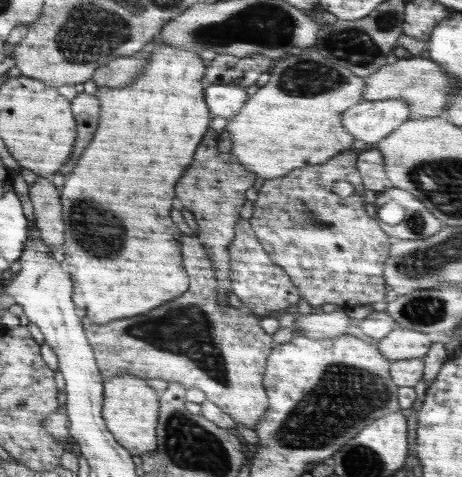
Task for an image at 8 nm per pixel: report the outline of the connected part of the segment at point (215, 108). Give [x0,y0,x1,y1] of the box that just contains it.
[208,84,249,119]

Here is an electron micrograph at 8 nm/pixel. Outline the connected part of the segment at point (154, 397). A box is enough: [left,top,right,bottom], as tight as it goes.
[103,373,158,456]

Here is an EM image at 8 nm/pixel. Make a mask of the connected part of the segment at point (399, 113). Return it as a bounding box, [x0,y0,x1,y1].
[343,100,411,144]

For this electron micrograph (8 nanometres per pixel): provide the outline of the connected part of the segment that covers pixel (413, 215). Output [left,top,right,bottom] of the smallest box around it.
[374,187,444,240]

